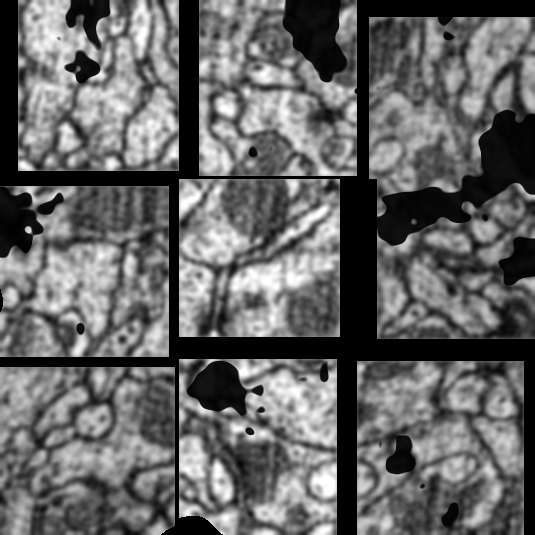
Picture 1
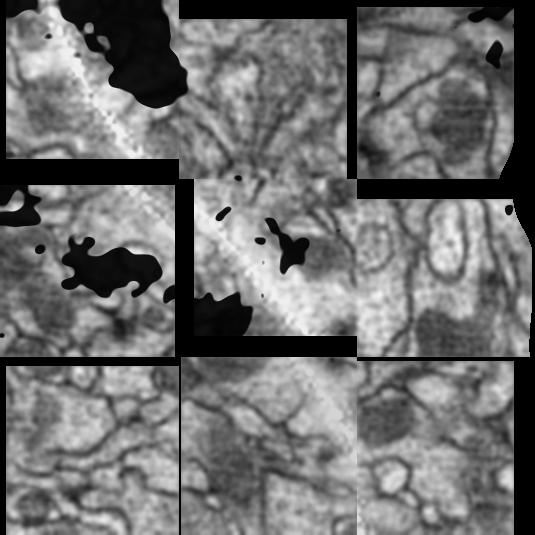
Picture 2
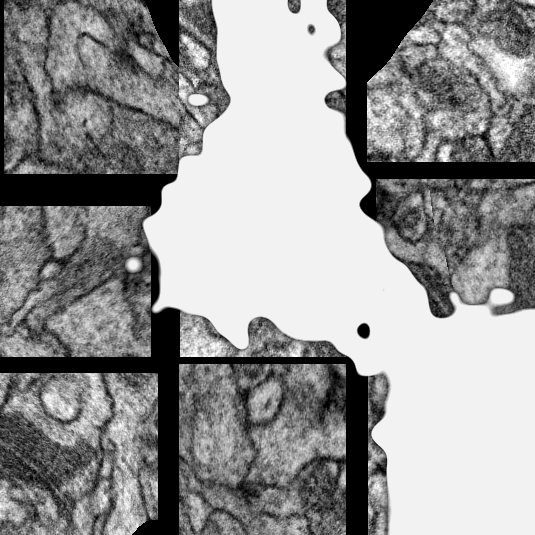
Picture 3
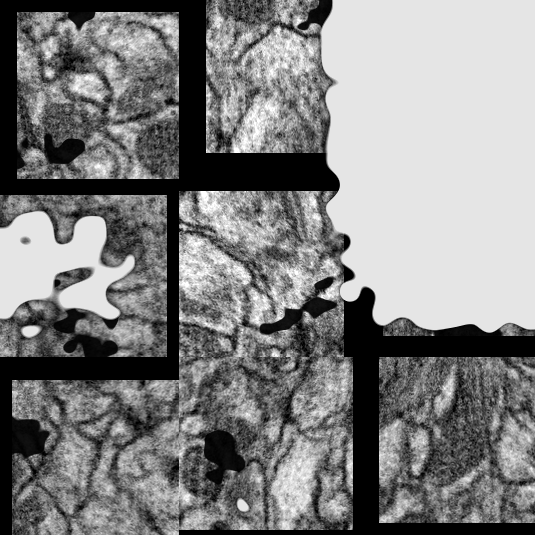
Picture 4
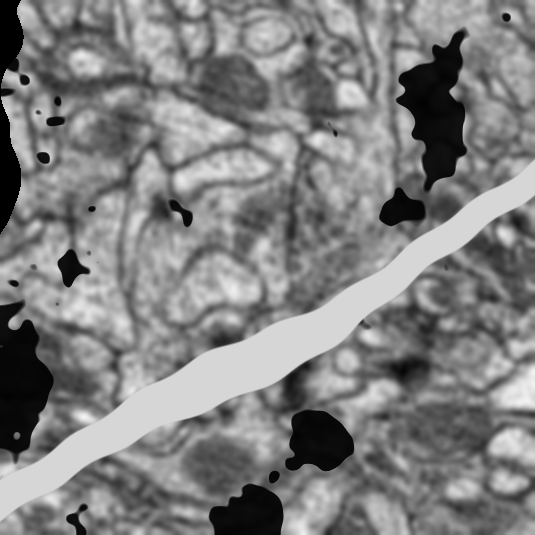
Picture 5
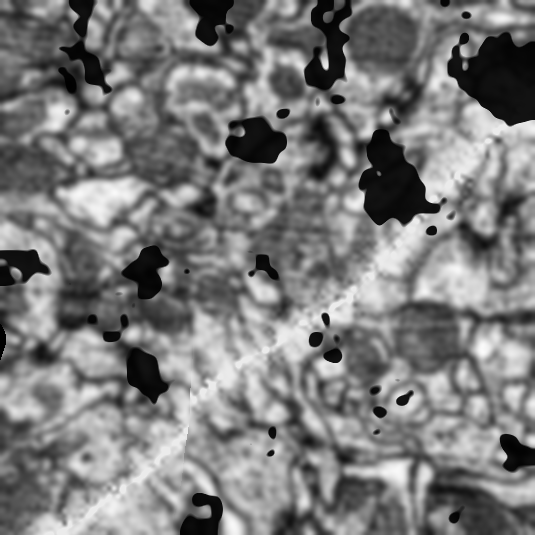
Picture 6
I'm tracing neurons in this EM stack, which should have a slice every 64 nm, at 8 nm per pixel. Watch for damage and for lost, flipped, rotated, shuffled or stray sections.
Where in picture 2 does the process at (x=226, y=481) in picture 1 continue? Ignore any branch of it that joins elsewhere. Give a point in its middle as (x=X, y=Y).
(x=467, y=367)

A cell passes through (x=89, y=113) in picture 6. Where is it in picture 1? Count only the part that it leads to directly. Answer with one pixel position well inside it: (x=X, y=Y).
(x=454, y=75)

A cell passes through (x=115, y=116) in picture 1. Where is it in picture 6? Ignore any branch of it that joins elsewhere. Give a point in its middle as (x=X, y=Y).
(x=255, y=478)

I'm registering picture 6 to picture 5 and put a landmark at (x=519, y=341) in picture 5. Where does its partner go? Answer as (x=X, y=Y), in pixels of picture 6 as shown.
(x=127, y=237)

